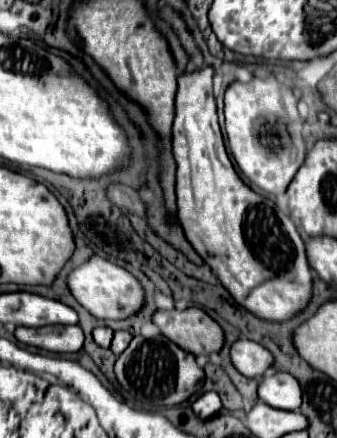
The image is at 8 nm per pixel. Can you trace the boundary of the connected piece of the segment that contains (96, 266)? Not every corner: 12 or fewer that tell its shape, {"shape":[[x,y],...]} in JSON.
{"shape":[[99,256],[73,268],[67,286],[101,320],[143,304],[141,284]]}

